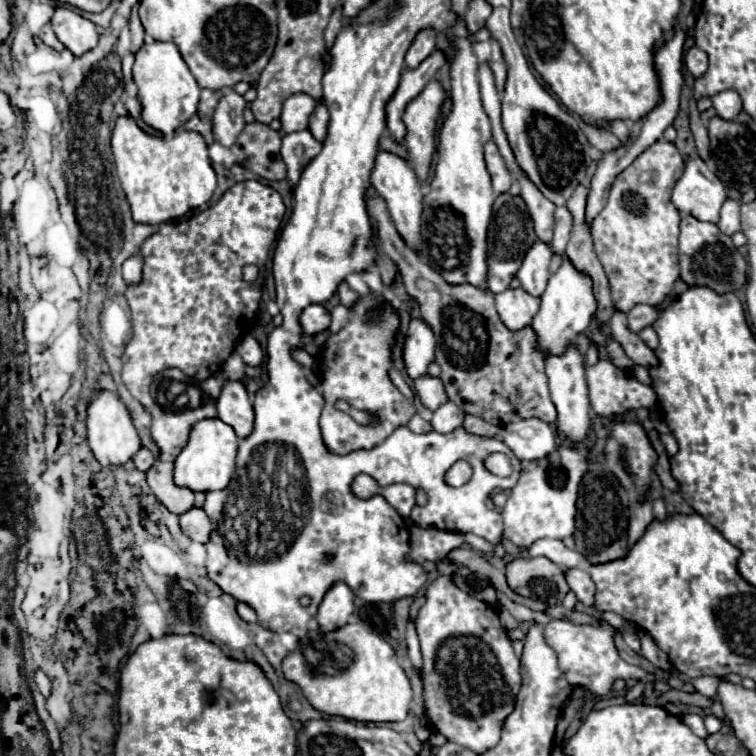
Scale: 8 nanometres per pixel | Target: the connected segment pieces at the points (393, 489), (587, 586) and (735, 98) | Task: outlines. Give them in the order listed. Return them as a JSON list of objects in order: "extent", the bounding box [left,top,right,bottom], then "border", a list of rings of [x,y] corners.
[{"extent":[380,483,416,519],"border":[[[394,483],[394,485],[390,485],[390,487],[384,487],[380,493],[386,497],[386,501],[388,501],[404,519],[410,515],[410,511],[412,511],[414,505],[416,505],[416,501],[414,501],[414,499],[416,499],[416,489],[410,487],[410,485]]]},{"extent":[566,569,596,607],"border":[[[570,569],[570,571],[566,573],[566,579],[568,579],[570,589],[576,593],[578,601],[580,601],[584,607],[594,607],[596,587],[594,587],[590,575],[584,573],[584,571],[578,571],[578,569]]]},{"extent":[712,91,742,121],"border":[[[722,91],[722,93],[712,97],[712,103],[714,103],[716,115],[726,119],[726,121],[736,119],[736,115],[742,109],[742,101],[740,101],[740,95],[736,91]]]}]

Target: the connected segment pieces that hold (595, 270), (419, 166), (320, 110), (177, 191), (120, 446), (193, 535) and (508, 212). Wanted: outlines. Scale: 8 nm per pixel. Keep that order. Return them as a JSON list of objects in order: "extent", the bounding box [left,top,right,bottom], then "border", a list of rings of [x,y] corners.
[{"extent":[566,185,614,321],"border":[[[580,185],[576,187],[572,199],[568,199],[566,203],[568,211],[572,213],[572,233],[570,233],[570,241],[566,247],[566,255],[570,257],[570,261],[574,263],[578,271],[586,271],[592,277],[594,297],[598,301],[596,317],[602,321],[608,321],[610,315],[614,313],[614,305],[610,299],[606,273],[592,247],[592,235],[590,235],[590,227],[586,221],[586,203],[588,203],[588,189]]]},{"extent":[404,81,444,183],"border":[[[432,81],[424,87],[424,91],[416,99],[412,99],[412,103],[408,103],[404,111],[406,125],[404,145],[408,149],[408,163],[414,169],[420,183],[424,183],[428,177],[432,155],[436,149],[434,131],[442,101],[444,89],[438,81]]]},{"extent":[310,103,328,141],"border":[[[318,103],[314,113],[310,115],[310,133],[318,139],[318,141],[324,141],[324,135],[326,135],[326,127],[328,127],[328,109],[324,103]]]},{"extent":[112,113,216,223],"border":[[[126,113],[118,117],[114,125],[112,153],[118,179],[136,223],[164,223],[182,217],[208,203],[216,189],[216,173],[208,157],[208,145],[196,131],[150,135],[138,127],[130,113]]]},{"extent":[86,389,140,465],"border":[[[106,389],[98,391],[98,395],[88,405],[86,427],[90,449],[102,465],[124,465],[140,449],[140,437],[132,425],[132,415],[118,393]]]},{"extent":[180,507,212,543],"border":[[[192,507],[184,515],[180,515],[180,527],[190,539],[200,541],[200,543],[206,543],[210,531],[212,531],[212,523],[210,523],[208,515],[198,507]]]},{"extent":[486,193,536,293],"border":[[[510,193],[500,195],[494,201],[492,209],[492,221],[488,229],[488,277],[486,277],[486,287],[492,293],[502,293],[510,287],[512,277],[516,275],[526,251],[532,247],[536,241],[536,233],[530,221],[530,215],[526,211],[526,205],[522,197],[512,197]]]}]

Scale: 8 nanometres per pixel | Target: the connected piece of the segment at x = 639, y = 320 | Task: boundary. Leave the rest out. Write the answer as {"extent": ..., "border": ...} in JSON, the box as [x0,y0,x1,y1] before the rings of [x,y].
{"extent":[628,305,658,333],"border":[[[636,305],[632,311],[628,311],[628,327],[630,327],[634,333],[638,333],[638,331],[644,329],[646,325],[652,325],[656,317],[658,317],[656,307]]]}

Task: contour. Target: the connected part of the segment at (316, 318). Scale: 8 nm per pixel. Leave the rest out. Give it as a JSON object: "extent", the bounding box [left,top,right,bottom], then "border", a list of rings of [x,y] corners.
{"extent":[300,305,330,335],"border":[[[308,305],[300,315],[300,327],[308,335],[318,335],[330,325],[330,313],[324,305]]]}

